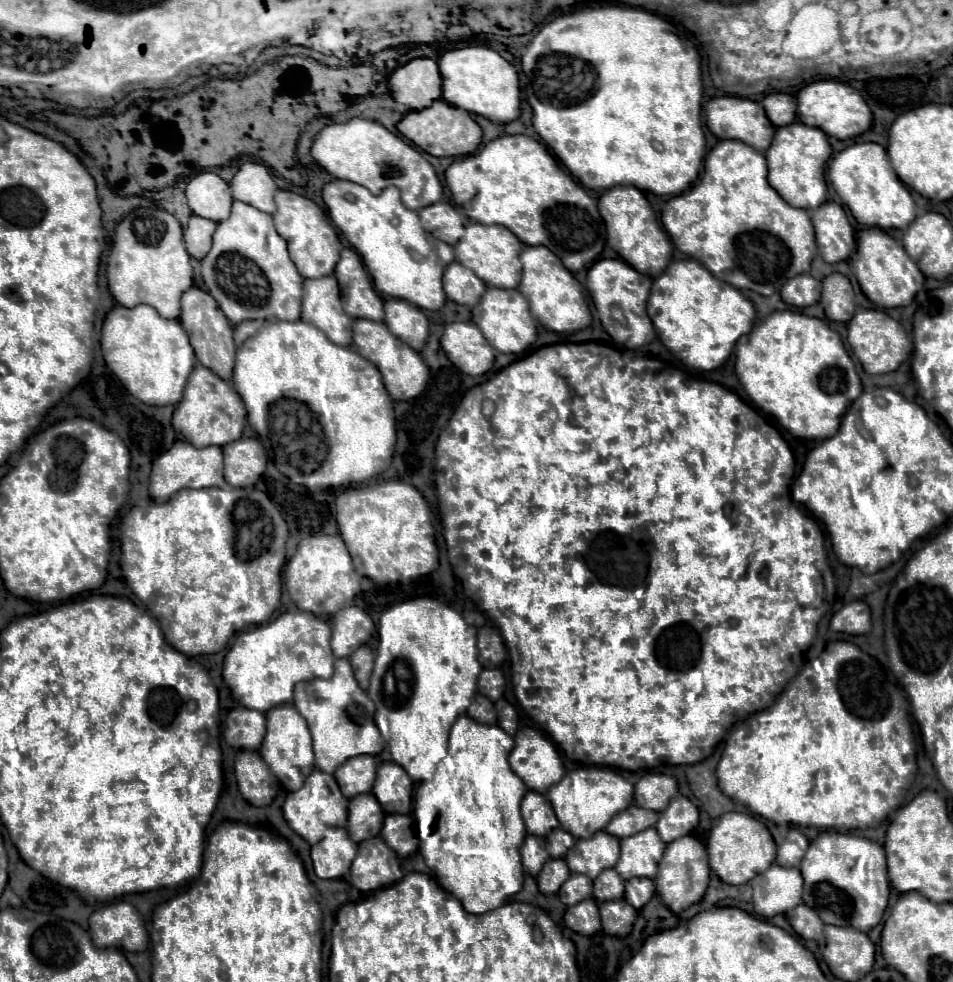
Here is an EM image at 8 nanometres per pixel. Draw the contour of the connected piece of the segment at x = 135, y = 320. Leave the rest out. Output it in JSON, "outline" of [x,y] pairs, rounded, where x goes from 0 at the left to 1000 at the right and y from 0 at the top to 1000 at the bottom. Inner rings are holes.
{"outline":[[[122,311],[109,325],[105,353],[113,376],[135,400],[153,412],[185,412],[191,406],[193,390],[206,370],[189,327],[168,323],[157,311],[143,311],[139,315]]]}

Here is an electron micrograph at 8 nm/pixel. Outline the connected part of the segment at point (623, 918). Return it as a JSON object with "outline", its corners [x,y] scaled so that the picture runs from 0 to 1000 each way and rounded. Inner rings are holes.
{"outline":[[[655,915],[638,918],[630,922],[632,946],[638,952],[659,952],[663,948],[663,940],[667,936],[667,926]]]}

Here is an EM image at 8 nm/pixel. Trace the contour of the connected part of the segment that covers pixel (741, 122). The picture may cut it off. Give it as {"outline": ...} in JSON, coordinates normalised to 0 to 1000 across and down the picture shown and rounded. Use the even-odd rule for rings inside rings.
{"outline":[[[751,99],[745,101],[741,107],[741,127],[753,142],[774,142],[791,150],[793,154],[802,156],[808,150],[814,129],[802,115],[802,109],[789,101],[779,99]]]}

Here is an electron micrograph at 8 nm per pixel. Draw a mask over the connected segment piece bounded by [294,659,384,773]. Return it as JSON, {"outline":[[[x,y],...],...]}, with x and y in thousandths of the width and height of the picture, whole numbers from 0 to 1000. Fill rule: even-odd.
{"outline":[[[353,671],[346,691],[327,691],[308,700],[308,720],[321,732],[327,746],[332,783],[350,787],[350,783],[374,769],[397,769],[403,763],[403,753],[392,736],[392,716],[374,696],[365,671]]]}

